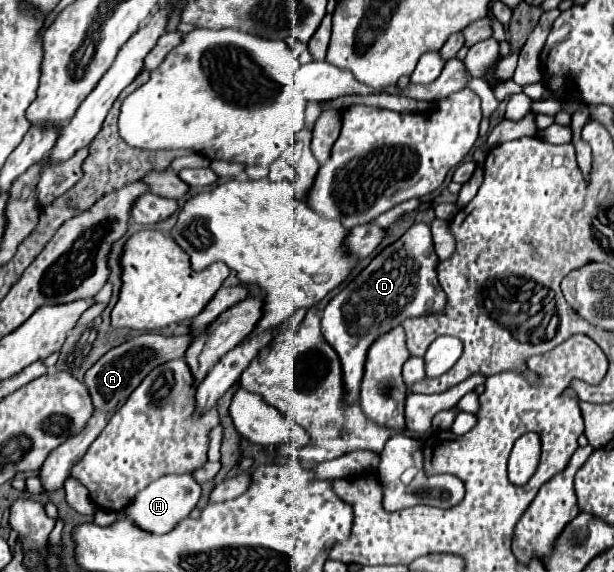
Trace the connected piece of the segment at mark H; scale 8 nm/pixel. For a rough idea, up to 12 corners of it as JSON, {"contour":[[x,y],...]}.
{"contour":[[191,474],[161,476],[127,514],[165,534],[201,498]]}

